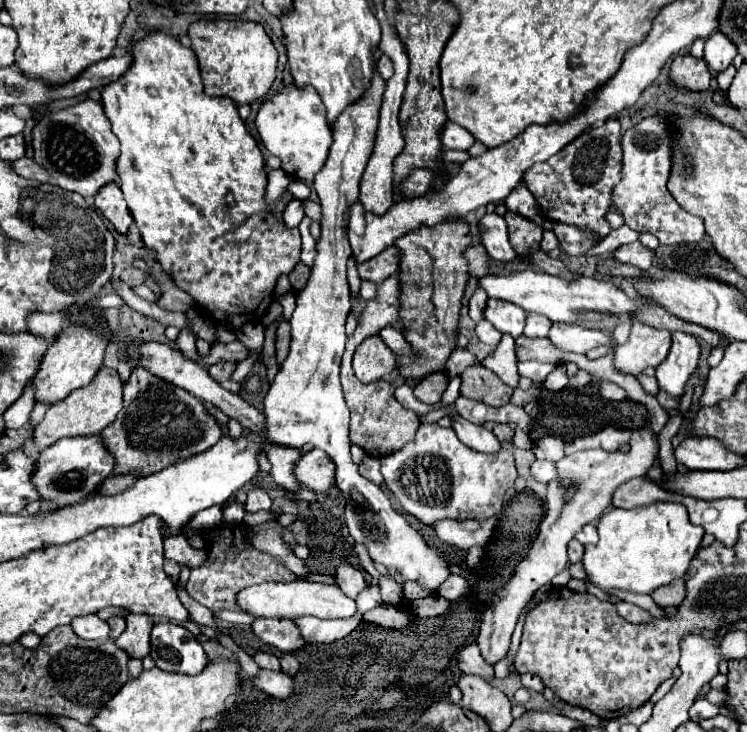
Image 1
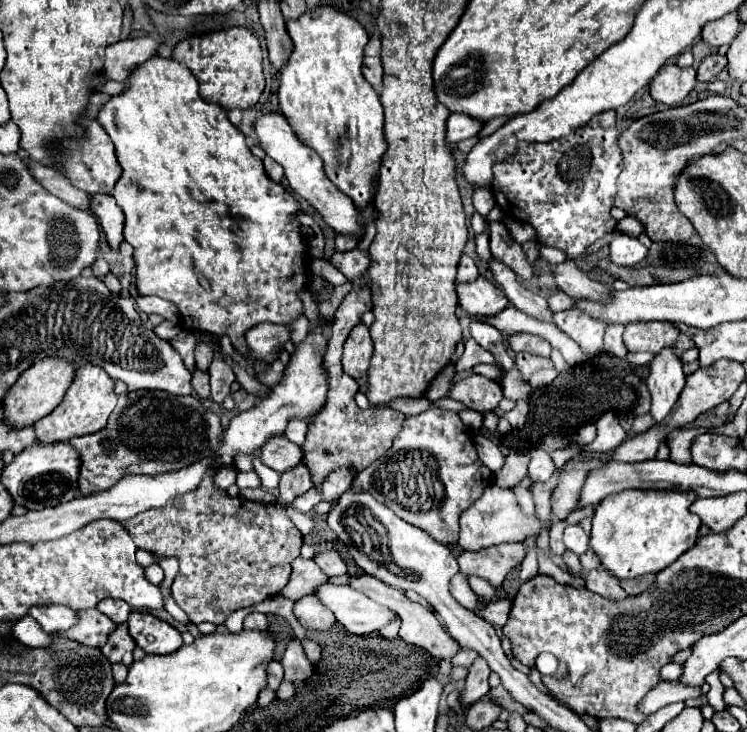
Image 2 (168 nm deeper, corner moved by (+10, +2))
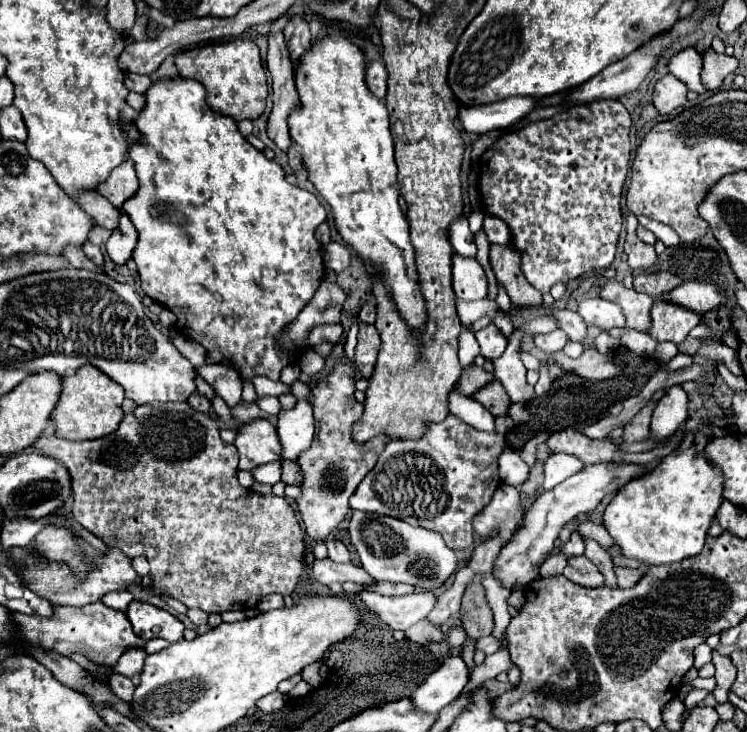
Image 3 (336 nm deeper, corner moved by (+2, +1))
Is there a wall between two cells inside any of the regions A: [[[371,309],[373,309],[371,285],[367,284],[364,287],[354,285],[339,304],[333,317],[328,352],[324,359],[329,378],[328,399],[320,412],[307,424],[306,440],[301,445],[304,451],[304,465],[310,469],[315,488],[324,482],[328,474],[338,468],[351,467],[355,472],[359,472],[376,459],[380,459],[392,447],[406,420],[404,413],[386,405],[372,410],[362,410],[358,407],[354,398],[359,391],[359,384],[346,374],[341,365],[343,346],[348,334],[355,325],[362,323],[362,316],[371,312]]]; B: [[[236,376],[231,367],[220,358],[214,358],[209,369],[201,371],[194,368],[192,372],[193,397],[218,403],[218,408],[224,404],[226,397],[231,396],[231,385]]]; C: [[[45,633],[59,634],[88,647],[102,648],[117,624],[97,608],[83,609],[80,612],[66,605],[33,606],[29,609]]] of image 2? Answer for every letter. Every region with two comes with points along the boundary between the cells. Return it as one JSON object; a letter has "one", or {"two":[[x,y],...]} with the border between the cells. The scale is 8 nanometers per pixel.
{"A":"one","B":{"two":[[208,370],[210,378],[209,399]]},"C":{"two":[[79,612],[76,623],[58,633]]}}

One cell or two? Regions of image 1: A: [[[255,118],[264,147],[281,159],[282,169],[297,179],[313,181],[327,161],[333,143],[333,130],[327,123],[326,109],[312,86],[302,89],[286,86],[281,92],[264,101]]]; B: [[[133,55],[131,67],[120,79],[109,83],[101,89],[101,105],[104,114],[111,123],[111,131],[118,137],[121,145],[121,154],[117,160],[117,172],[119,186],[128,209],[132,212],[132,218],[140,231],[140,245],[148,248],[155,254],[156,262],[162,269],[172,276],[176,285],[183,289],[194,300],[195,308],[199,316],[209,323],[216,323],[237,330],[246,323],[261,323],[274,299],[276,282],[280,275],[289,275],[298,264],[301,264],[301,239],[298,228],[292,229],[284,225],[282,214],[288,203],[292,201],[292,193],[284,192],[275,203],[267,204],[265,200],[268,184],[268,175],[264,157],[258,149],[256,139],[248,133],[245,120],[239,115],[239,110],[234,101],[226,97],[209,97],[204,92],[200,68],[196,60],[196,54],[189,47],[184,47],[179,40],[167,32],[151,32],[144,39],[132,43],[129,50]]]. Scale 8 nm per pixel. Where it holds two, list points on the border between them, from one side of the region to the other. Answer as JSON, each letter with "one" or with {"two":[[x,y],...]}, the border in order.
{"A":"one","B":"one"}

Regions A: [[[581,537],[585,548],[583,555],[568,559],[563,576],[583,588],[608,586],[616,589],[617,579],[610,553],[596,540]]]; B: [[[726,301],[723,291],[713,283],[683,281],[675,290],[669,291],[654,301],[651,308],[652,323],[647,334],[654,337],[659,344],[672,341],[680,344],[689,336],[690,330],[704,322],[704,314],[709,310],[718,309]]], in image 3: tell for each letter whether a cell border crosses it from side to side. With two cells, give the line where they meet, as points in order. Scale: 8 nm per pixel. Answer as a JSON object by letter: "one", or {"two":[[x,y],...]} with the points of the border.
{"A":{"two":[[583,555],[591,561],[603,576],[605,585]]},"B":{"two":[[658,300],[662,299],[679,304],[683,308],[689,308],[702,315]]}}

